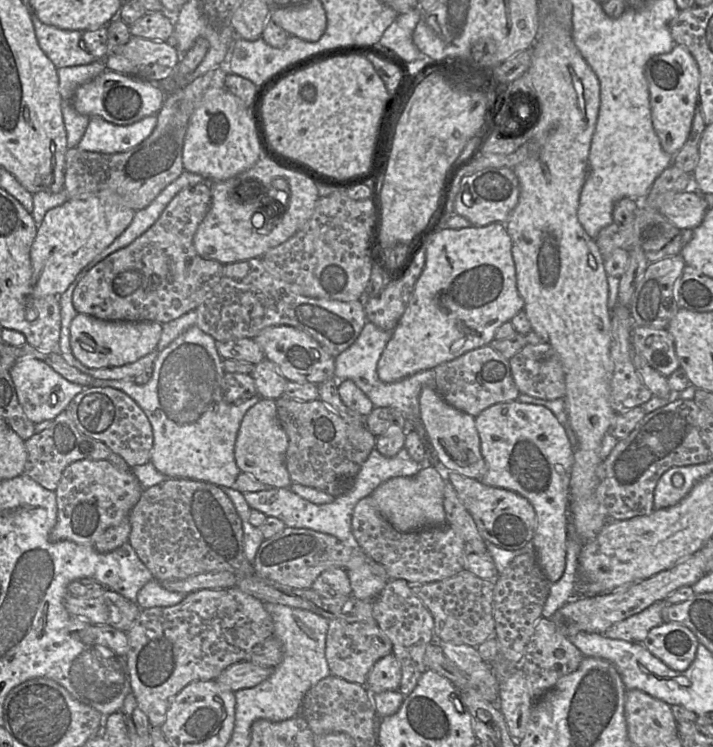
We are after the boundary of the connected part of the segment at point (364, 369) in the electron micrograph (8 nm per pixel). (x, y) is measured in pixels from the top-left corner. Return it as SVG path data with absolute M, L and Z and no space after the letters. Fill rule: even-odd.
M366 322L355 342L337 357L335 357L334 378L337 380L352 380L356 386L371 400L374 407L396 408L402 413L407 421L407 430L415 430L415 424L420 423L420 393L425 387L434 387L435 389L435 372L434 369L423 370L394 383L382 382L377 374L377 363L385 346L391 338L391 334L392 331L382 330L374 324Z

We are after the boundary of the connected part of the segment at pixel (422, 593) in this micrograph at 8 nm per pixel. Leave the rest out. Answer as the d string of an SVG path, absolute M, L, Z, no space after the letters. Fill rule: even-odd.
M467 570L440 581L411 585L411 590L431 613L434 641L465 644L477 648L494 637L494 580L485 580Z

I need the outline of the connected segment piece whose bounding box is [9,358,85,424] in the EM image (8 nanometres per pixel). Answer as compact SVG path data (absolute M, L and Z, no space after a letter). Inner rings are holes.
M36 358L17 359L9 371L18 401L25 415L35 424L45 420L52 421L67 409L78 393L85 389L82 385L68 381L49 365Z

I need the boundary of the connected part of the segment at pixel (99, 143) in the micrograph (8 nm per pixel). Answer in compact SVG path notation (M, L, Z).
M156 115L124 126L109 123L98 116L91 117L76 148L102 154L126 152L149 137L156 123Z

